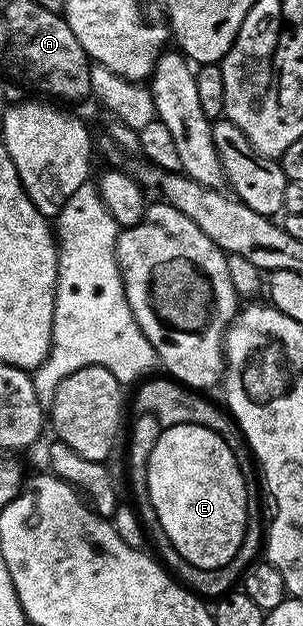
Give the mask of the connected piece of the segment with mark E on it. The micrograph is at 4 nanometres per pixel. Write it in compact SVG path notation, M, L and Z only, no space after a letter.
M172 425L171 427L163 427L160 437L156 441L156 446L152 448L152 457L148 457L146 480L148 481L150 507L156 509L156 517L160 521L168 541L174 546L176 553L180 553L180 557L184 557L184 561L188 561L194 567L199 567L200 569L215 571L224 565L228 565L238 556L240 545L246 536L246 521L250 517L252 495L251 492L246 492L248 490L246 478L240 473L240 465L236 465L236 457L232 453L230 446L224 441L224 437L220 437L212 429L204 429L204 425Z

